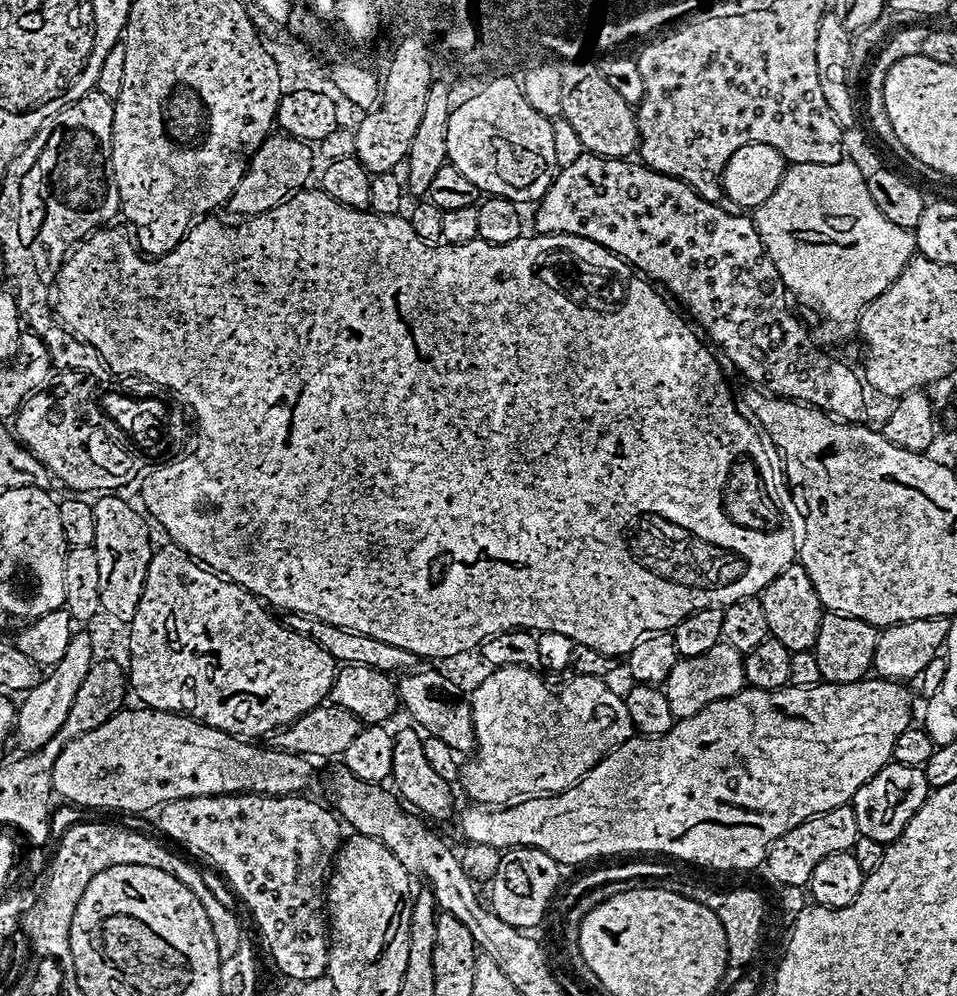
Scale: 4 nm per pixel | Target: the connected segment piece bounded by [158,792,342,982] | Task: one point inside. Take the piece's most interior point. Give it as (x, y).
(278, 852)

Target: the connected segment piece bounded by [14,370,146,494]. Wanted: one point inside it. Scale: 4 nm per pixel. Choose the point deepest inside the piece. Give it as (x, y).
(50, 424)

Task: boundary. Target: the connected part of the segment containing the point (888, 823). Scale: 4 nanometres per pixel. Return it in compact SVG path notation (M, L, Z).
M889 762L852 795L850 803L854 810L854 818L858 818L860 835L874 838L874 842L885 846L891 844L898 838L898 834L902 834L906 822L914 818L922 802L926 802L929 791L928 779L923 768Z

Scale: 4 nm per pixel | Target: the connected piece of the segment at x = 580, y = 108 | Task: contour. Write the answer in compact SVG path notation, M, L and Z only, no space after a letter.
M570 62L566 65L562 64L560 69L562 78L562 118L574 127L574 132L578 134L581 147L591 155L608 159L627 159L631 157L639 147L637 122L633 107L622 99L612 85L606 81L595 63Z

